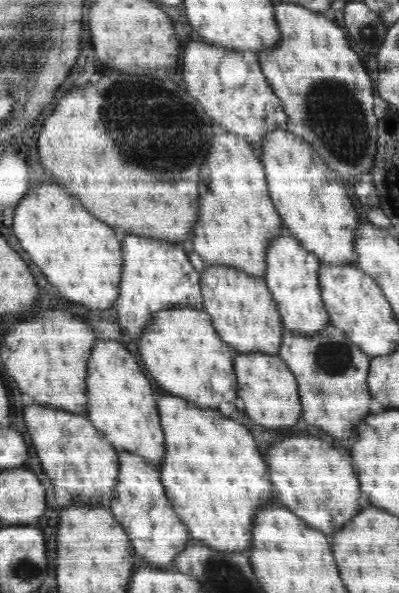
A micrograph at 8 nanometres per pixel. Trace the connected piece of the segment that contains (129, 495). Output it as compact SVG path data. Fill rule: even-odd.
M118 452L119 474L109 509L115 521L125 528L134 552L140 556L138 566L149 566L158 570L171 570L173 559L184 550L191 540L188 528L174 512L161 484L160 463L130 452Z

